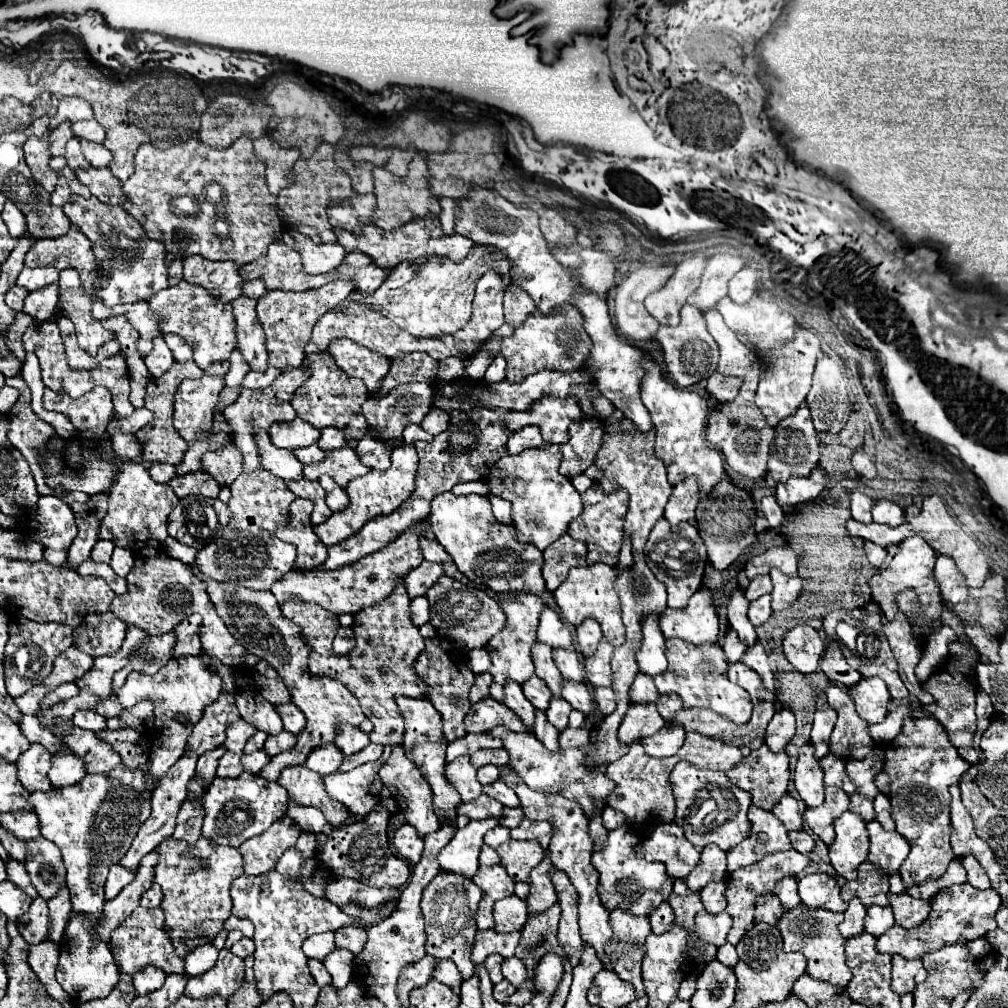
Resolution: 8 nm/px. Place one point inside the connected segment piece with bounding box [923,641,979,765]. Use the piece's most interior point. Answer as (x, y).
(955, 707)

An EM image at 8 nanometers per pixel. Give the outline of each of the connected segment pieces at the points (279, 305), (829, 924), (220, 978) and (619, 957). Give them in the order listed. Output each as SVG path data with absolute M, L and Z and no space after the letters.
M331 281L319 289L309 289L309 291L267 291L259 301L257 301L257 315L261 325L265 327L267 335L267 351L269 351L269 369L267 373L279 375L283 373L289 365L297 367L301 359L305 357L305 343L309 341L311 329L317 323L321 315L329 311L329 305L341 303L349 293L355 291L353 281Z
M803 905L789 909L783 913L783 917L779 919L779 931L785 943L785 951L799 951L807 957L809 965L807 965L807 973L813 979L819 981L827 981L839 987L847 987L847 983L851 981L851 971L845 963L845 953L843 953L843 935L839 933L837 925L843 921L843 913L833 913L827 909L807 909Z
M221 949L217 963L209 971L189 977L185 995L195 999L207 995L231 997L233 991L237 991L243 983L243 971L245 971L245 963L229 949Z
M621 909L609 913L613 927L613 939L609 941L609 959L613 959L613 971L623 979L633 983L637 997L645 995L641 981L641 961L645 957L645 939L651 935L651 925L647 917L635 917Z

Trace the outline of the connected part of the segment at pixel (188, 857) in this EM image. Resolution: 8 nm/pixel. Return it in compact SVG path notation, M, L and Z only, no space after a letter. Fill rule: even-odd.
M169 837L155 851L159 853L155 881L163 889L161 909L165 913L165 933L169 935L175 953L185 959L195 947L213 943L213 939L223 931L223 923L229 919L233 907L229 887L233 879L243 873L243 859L239 849L213 845L205 837L199 839L195 847ZM199 861L207 861L209 867L203 869Z

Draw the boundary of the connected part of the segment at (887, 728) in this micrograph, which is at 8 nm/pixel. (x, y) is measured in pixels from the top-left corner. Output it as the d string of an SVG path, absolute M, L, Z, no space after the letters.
M899 705L897 709L893 709L887 719L879 725L869 725L869 735L873 741L881 743L881 741L893 741L899 733L901 733L901 727L903 727L903 719L909 711L909 705Z

